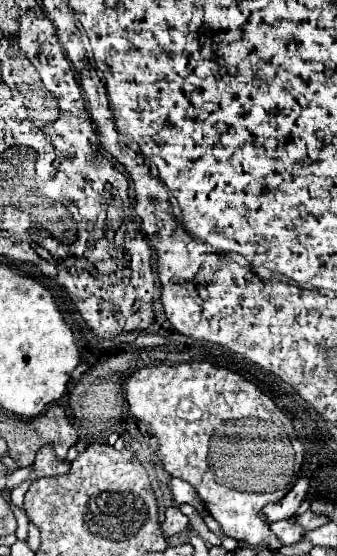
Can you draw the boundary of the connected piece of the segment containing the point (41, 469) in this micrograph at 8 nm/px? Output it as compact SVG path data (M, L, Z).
M44 448L44 452L40 452L40 456L36 456L36 464L32 466L28 480L62 476L68 470L70 470L70 464L66 464L64 460L56 460L56 456L52 456L52 448Z

